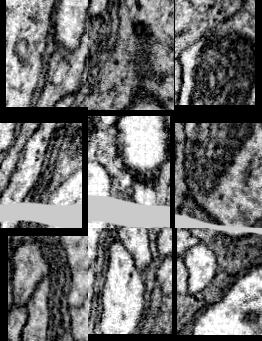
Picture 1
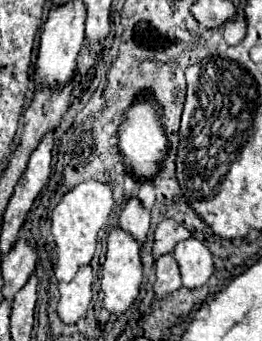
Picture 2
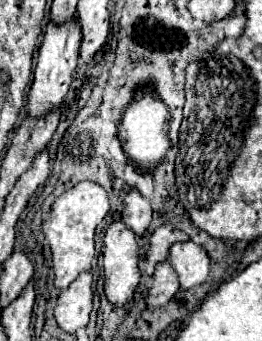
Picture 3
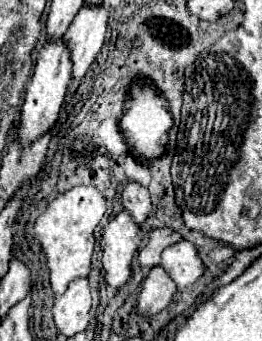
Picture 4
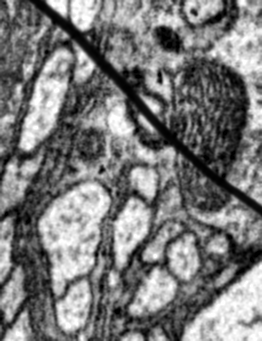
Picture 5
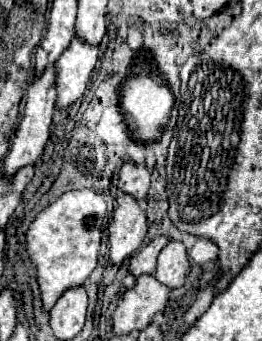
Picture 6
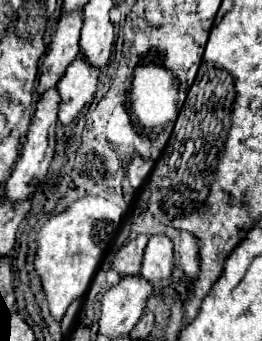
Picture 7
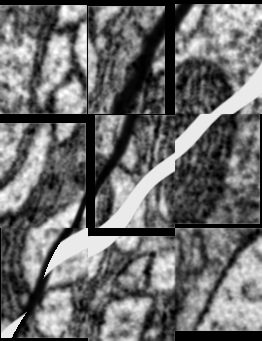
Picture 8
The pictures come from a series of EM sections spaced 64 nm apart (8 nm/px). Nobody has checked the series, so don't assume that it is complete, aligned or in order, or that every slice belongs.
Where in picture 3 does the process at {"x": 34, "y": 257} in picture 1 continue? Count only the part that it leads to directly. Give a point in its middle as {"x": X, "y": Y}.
{"x": 18, "y": 272}

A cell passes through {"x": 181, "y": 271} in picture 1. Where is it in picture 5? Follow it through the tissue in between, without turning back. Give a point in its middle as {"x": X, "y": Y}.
{"x": 159, "y": 290}

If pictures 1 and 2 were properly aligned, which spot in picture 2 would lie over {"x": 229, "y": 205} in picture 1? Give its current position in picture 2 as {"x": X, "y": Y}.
{"x": 231, "y": 206}

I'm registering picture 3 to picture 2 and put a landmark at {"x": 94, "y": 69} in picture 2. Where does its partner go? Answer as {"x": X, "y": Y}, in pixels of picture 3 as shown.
{"x": 93, "y": 69}

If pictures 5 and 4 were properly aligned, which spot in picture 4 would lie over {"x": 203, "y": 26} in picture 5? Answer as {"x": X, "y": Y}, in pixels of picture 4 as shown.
{"x": 210, "y": 19}

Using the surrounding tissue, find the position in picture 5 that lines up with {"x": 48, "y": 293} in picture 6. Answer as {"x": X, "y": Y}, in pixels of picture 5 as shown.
{"x": 53, "y": 288}

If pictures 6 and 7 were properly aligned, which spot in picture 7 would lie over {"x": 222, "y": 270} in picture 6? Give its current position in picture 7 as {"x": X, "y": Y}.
{"x": 212, "y": 265}

